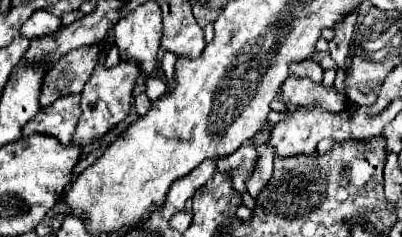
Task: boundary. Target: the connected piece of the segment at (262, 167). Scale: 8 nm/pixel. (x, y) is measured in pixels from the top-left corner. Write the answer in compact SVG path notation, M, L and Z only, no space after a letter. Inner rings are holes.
M266 147L264 153L260 153L258 157L258 163L256 163L256 169L254 169L254 175L248 179L246 187L248 187L248 193L256 199L260 195L260 191L268 185L268 181L272 179L272 171L274 171L274 157L276 153L272 151L272 147Z

